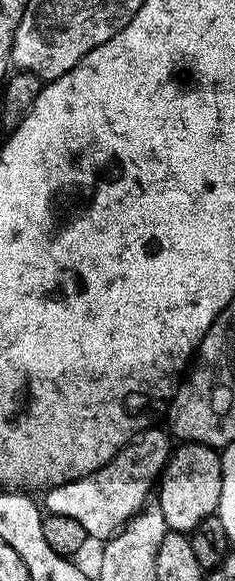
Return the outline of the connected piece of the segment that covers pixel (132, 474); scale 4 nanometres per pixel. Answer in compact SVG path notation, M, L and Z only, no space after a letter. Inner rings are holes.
M157 429L142 430L103 468L44 491L44 509L49 514L65 516L78 524L83 524L90 539L112 538L138 512L145 509L150 501L149 493L151 495L154 493L165 466L169 463L169 457L175 449L170 435L164 429L163 431Z

